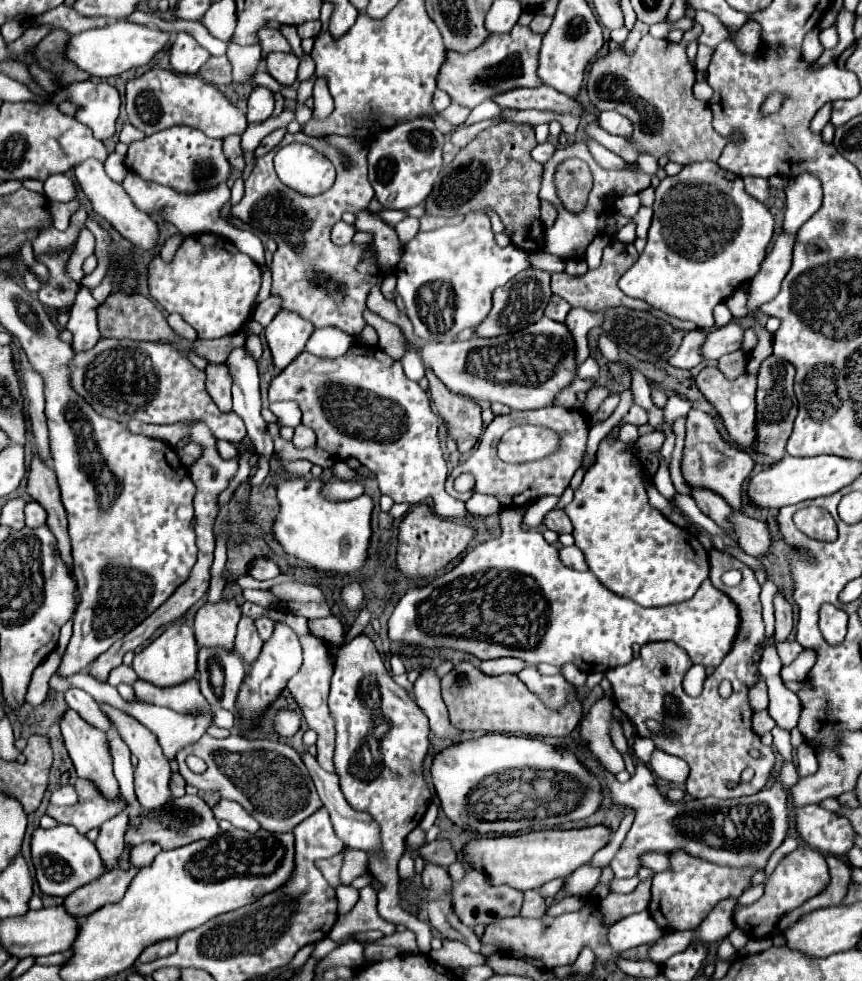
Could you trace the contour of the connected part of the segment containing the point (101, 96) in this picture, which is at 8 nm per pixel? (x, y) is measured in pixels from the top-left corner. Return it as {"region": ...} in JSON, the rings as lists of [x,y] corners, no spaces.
{"region":[[[87,80],[71,84],[63,92],[55,92],[53,102],[71,100],[77,104],[75,118],[89,126],[99,140],[111,138],[115,134],[115,122],[121,108],[121,94],[115,86],[103,80]]]}

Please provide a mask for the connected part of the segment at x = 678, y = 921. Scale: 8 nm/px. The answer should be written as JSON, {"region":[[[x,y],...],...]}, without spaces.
{"region":[[[683,850],[669,854],[671,870],[655,874],[651,888],[649,912],[657,926],[665,932],[693,930],[701,924],[705,914],[723,898],[741,896],[749,888],[749,878],[755,872],[753,868],[717,868],[711,862],[689,856]]]}

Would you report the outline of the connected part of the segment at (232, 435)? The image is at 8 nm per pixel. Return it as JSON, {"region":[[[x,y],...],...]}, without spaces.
{"region":[[[101,338],[89,352],[75,352],[69,362],[69,382],[73,390],[89,402],[89,406],[121,424],[141,420],[156,425],[197,420],[205,422],[217,440],[239,444],[247,432],[243,420],[235,412],[221,412],[205,388],[205,372],[195,368],[175,344],[141,342],[129,338]]]}

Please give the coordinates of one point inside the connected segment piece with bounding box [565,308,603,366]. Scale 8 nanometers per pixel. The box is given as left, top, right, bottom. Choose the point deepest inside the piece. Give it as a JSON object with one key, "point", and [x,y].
{"point":[579,321]}

